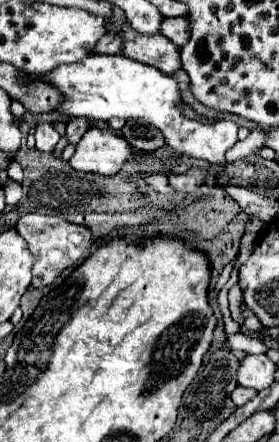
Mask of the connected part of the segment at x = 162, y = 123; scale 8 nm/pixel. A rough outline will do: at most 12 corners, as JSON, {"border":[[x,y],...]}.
{"border":[[123,54],[41,78],[71,118],[147,120],[181,156],[223,162],[237,124],[183,112],[177,80]]}

